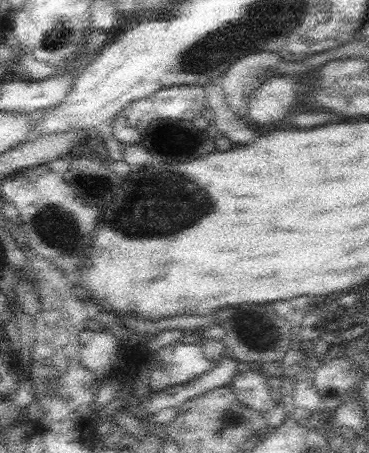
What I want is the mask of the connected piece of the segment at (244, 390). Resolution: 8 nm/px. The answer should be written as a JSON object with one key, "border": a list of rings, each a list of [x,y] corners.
{"border":[[[242,369],[233,378],[232,385],[237,397],[247,407],[267,413],[277,404],[277,395],[267,384],[268,377],[261,370]]]}

